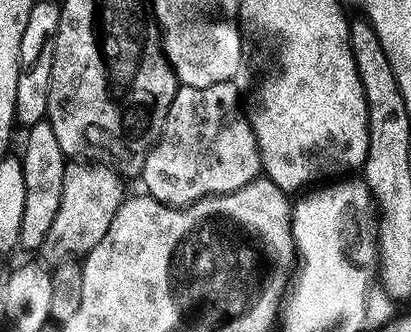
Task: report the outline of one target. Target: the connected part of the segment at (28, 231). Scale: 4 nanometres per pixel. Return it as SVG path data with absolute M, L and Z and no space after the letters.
M47 119L31 125L27 129L28 137L24 140L22 163L26 182L26 206L22 210L22 230L19 247L38 250L44 245L46 234L50 234L50 225L58 218L58 206L62 206L62 178L66 157L58 138Z

